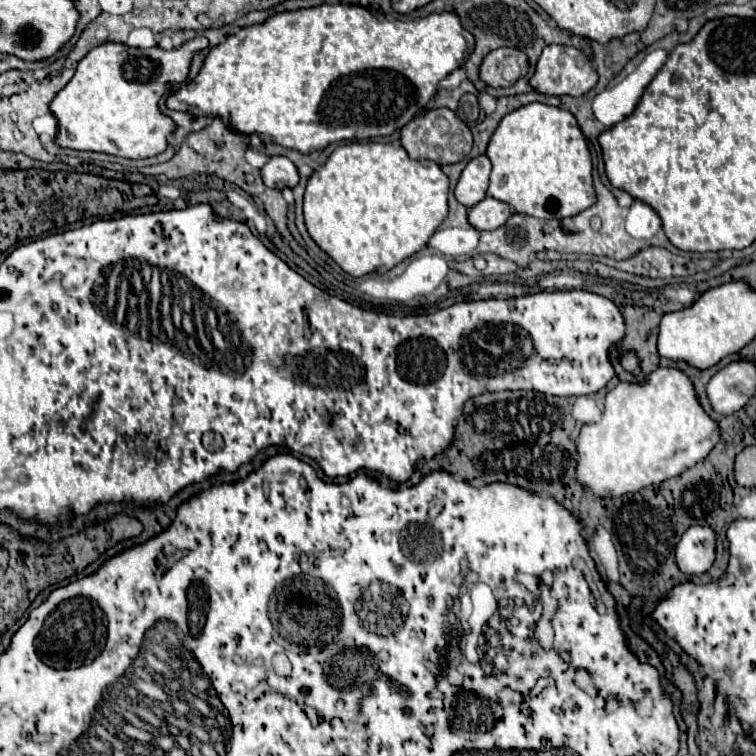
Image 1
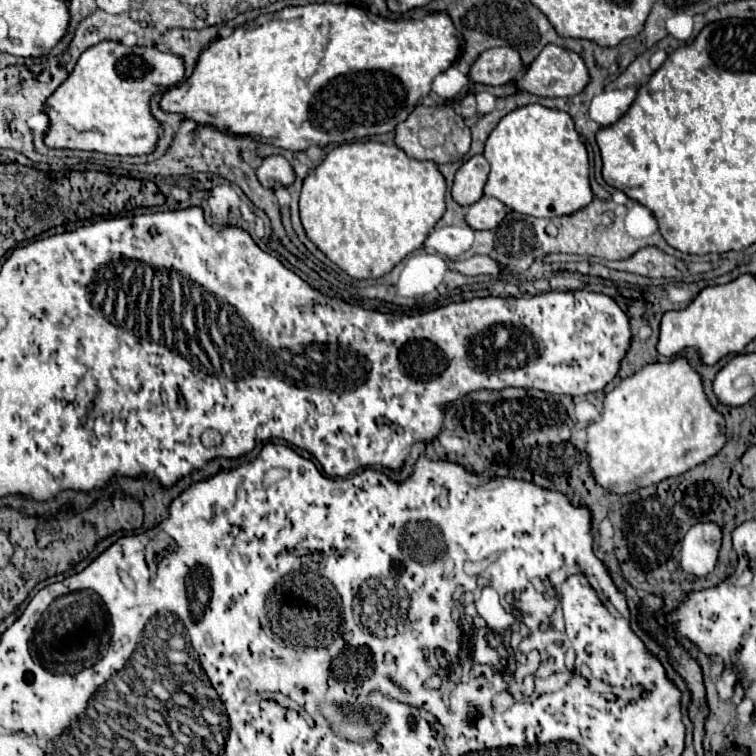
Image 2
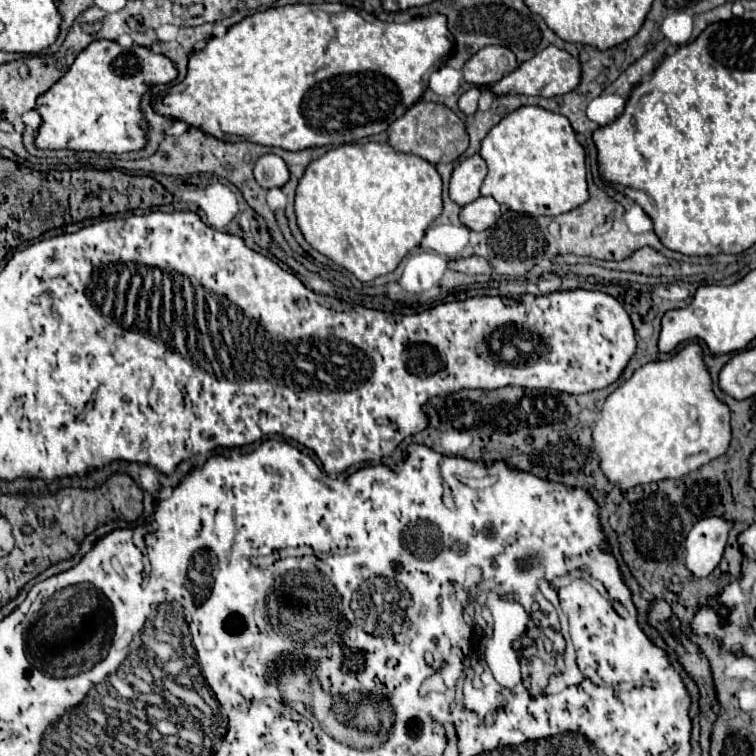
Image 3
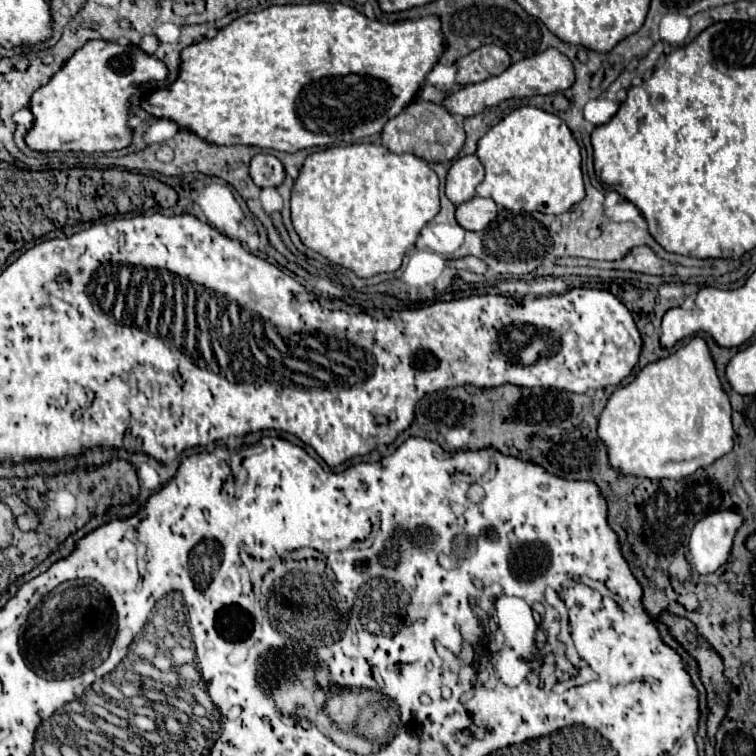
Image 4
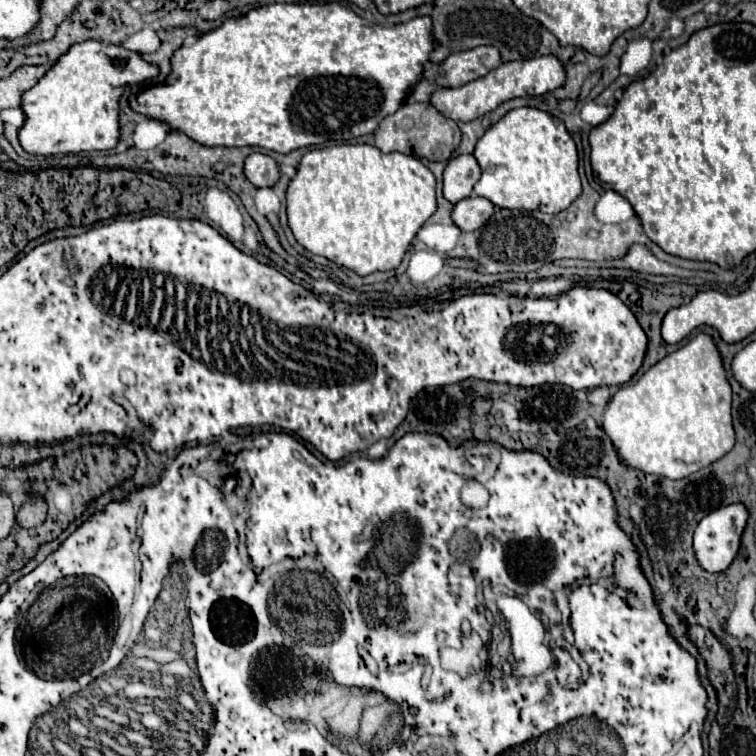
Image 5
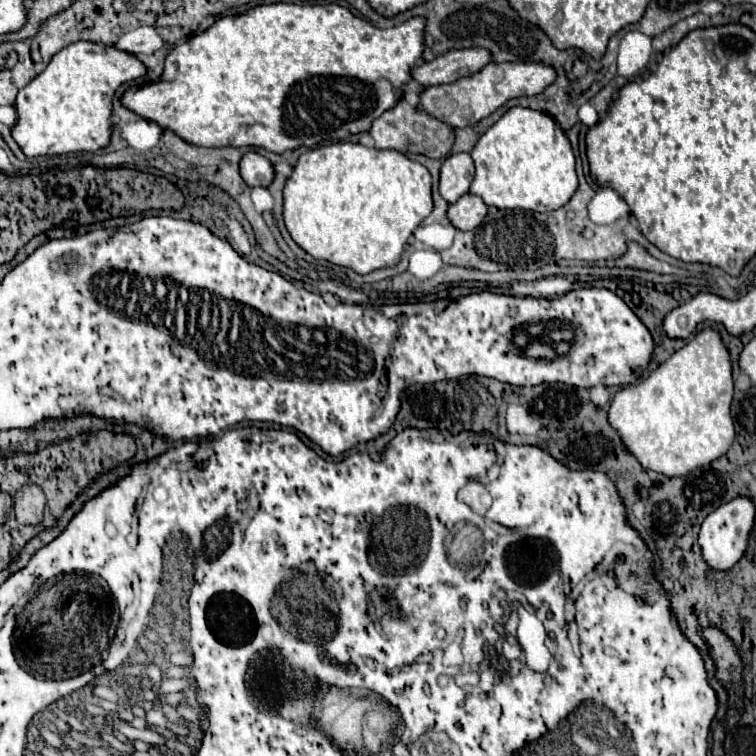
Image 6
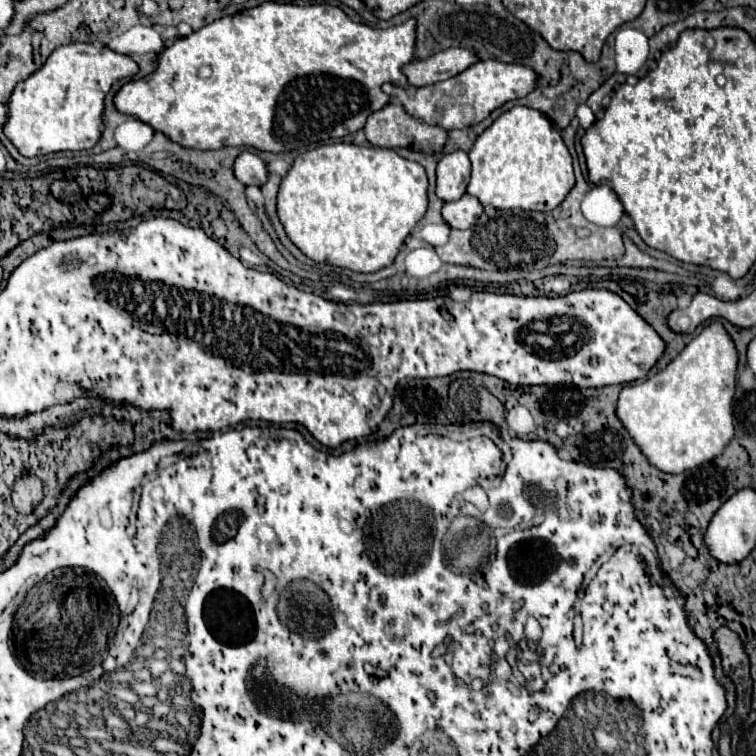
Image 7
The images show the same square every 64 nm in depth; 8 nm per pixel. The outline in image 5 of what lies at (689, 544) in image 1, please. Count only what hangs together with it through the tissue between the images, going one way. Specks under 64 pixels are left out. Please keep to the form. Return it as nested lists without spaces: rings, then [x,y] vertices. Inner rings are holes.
[[[728,504],[710,512],[694,532],[694,550],[700,566],[708,572],[724,572],[738,556],[742,534],[748,522],[748,508],[744,504]]]

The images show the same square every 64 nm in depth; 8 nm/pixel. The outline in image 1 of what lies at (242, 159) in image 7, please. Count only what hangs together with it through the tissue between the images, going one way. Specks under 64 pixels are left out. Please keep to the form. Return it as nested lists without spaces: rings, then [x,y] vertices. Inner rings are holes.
[[[284,156],[268,158],[268,162],[262,166],[260,174],[262,174],[262,180],[268,188],[278,188],[278,190],[282,190],[286,186],[294,188],[300,180],[296,166]]]

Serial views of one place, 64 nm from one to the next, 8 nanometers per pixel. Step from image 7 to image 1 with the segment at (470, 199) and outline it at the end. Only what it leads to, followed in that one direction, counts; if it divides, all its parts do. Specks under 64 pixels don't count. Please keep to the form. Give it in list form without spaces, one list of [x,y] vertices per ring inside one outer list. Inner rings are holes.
[[[486,196],[484,200],[480,200],[472,208],[468,208],[468,222],[476,230],[496,230],[508,220],[510,214],[512,212],[506,202]]]

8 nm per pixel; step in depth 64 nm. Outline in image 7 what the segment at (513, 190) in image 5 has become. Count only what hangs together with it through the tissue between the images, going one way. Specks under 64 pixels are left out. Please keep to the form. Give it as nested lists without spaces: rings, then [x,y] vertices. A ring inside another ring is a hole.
[[[514,106],[502,116],[498,116],[490,128],[486,128],[474,142],[468,152],[472,162],[472,174],[466,192],[476,196],[482,206],[494,206],[500,210],[538,210],[548,212],[554,210],[574,186],[572,172],[572,156],[562,142],[560,132],[550,124],[550,120],[532,108]]]

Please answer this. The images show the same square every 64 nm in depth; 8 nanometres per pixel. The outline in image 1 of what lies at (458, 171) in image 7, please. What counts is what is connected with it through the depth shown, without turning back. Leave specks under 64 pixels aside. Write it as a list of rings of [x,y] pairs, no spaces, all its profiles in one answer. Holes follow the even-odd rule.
[[[476,156],[472,158],[466,168],[460,174],[460,180],[454,188],[454,196],[460,204],[466,208],[478,204],[488,190],[488,178],[490,178],[490,160],[488,156]]]

